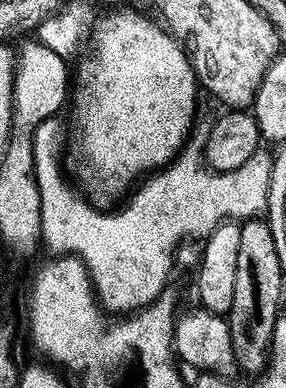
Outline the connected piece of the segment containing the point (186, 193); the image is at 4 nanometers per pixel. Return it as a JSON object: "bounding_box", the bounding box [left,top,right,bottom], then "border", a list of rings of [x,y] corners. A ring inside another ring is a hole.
{"bounding_box":[32,120,269,315],"border":[[[59,120],[43,121],[32,134],[34,147],[34,171],[38,191],[42,199],[42,219],[40,236],[43,244],[49,245],[56,255],[71,255],[78,258],[88,269],[97,298],[105,310],[112,315],[131,315],[151,305],[166,286],[168,276],[172,273],[172,252],[187,237],[207,238],[213,228],[233,219],[260,217],[268,207],[269,174],[248,173],[214,173],[204,164],[202,145],[199,140],[189,140],[176,155],[176,160],[165,165],[163,169],[145,176],[135,186],[136,194],[129,199],[128,205],[121,209],[101,211],[97,206],[84,201],[68,186],[64,173],[60,170],[60,148],[64,145],[64,133],[60,130]]]}

